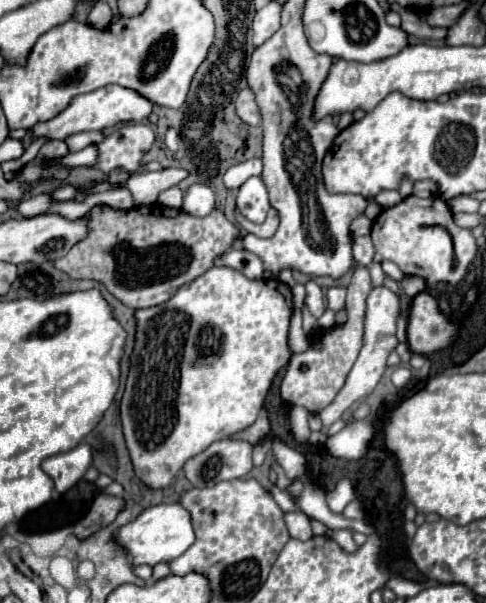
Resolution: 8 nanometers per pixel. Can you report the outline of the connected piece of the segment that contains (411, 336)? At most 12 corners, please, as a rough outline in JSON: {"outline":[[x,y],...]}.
{"outline":[[427,291],[413,299],[407,339],[429,355],[453,341],[457,325]]}

